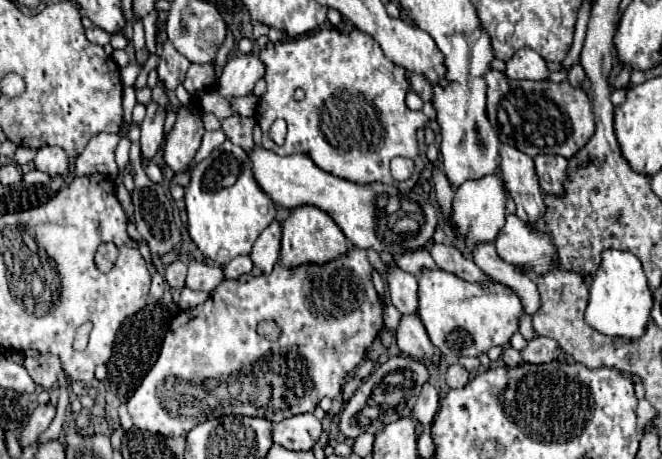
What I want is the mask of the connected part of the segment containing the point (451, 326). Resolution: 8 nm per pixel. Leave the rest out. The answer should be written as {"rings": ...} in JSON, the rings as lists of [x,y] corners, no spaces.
{"rings":[[[439,267],[421,269],[417,281],[419,281],[417,313],[427,329],[431,343],[445,357],[461,357],[461,355],[479,357],[481,353],[487,353],[493,345],[509,343],[511,335],[517,331],[523,305],[513,289],[499,285],[495,281],[469,283]]]}

